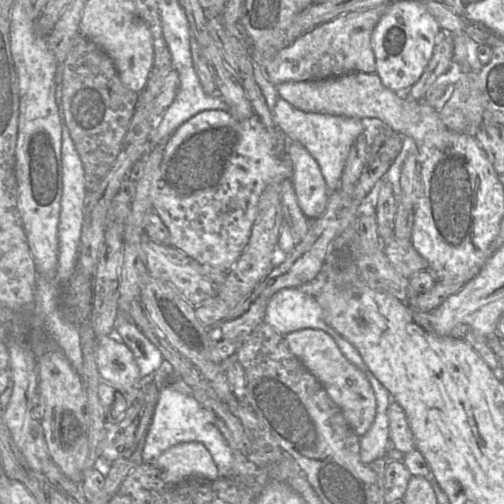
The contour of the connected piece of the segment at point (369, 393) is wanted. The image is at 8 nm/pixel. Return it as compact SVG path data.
M305 328L284 336L289 350L323 385L349 426L358 436L364 436L374 422L377 411L376 397L365 374L347 360L334 339L325 331Z

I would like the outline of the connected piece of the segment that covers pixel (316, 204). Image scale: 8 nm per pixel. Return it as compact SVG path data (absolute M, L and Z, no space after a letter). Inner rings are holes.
M298 142L289 143L287 158L292 163L292 182L299 206L307 219L314 221L325 212L329 201L329 190L319 164Z

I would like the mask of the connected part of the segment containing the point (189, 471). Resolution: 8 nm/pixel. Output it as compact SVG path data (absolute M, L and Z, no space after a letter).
M183 442L164 451L155 463L167 483L187 479L216 480L218 468L209 450L200 442Z

